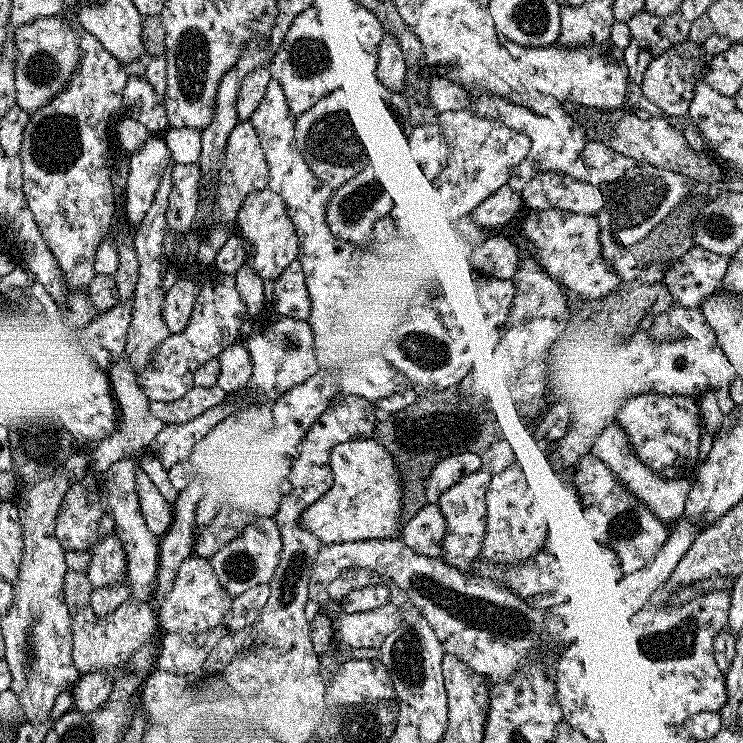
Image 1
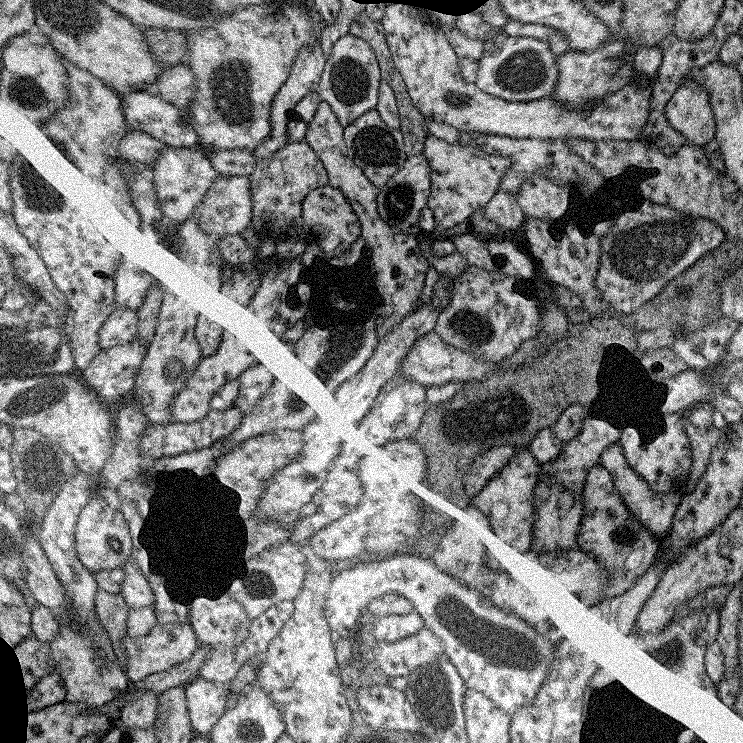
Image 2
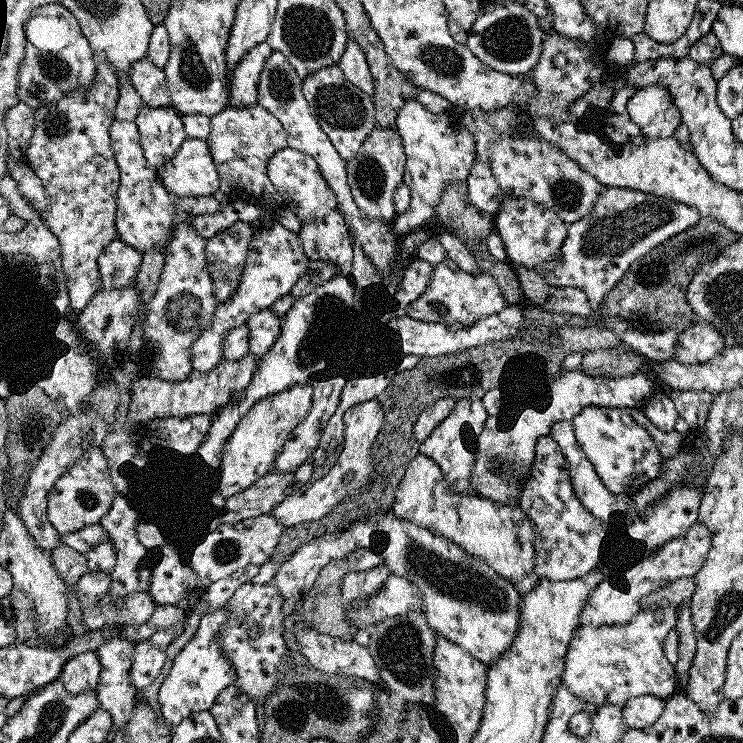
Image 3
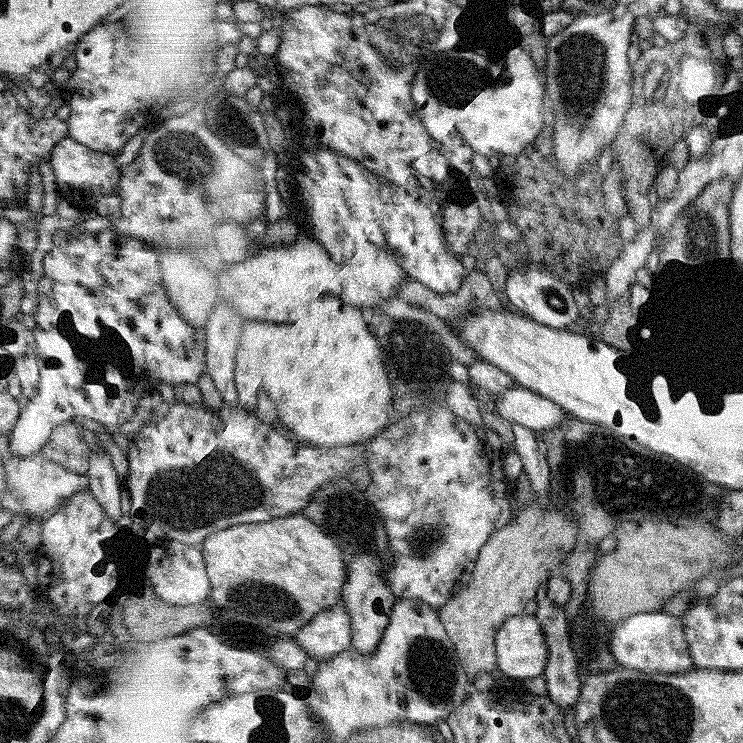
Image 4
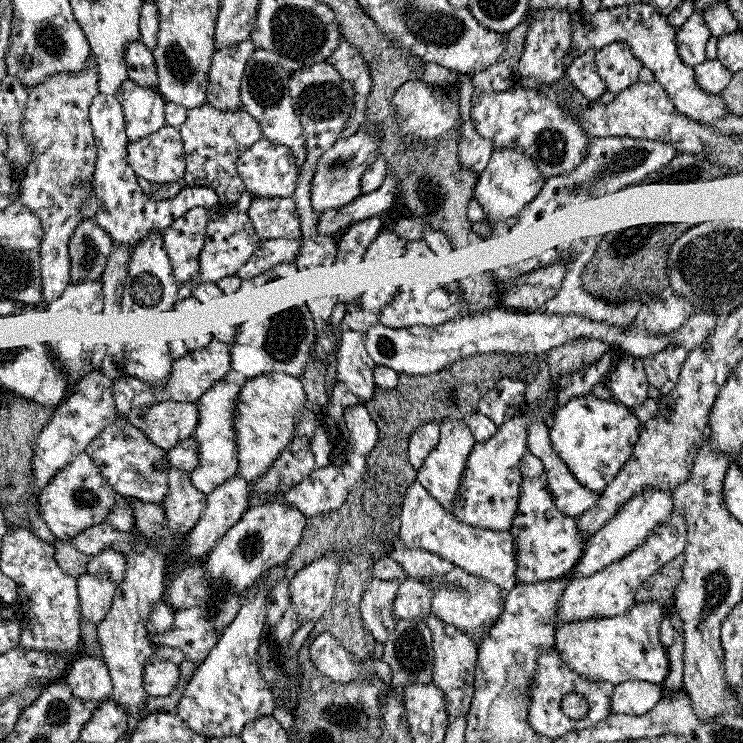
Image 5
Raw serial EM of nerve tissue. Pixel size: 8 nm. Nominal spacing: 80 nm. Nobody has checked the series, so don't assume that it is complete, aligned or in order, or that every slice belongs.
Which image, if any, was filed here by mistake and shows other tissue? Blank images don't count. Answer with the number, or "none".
4

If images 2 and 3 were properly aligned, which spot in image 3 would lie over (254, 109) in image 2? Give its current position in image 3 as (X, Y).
(210, 66)

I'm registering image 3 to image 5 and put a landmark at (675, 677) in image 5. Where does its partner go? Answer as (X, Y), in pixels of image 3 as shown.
(675, 691)

